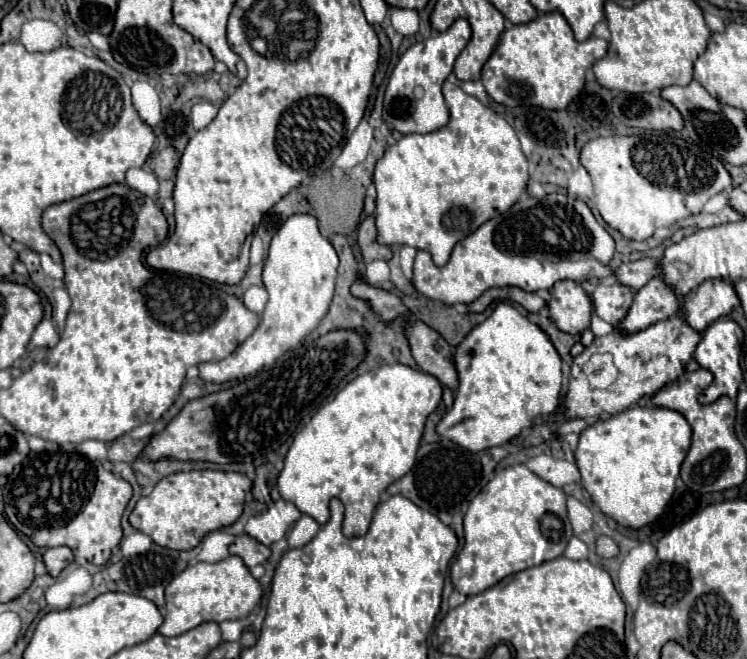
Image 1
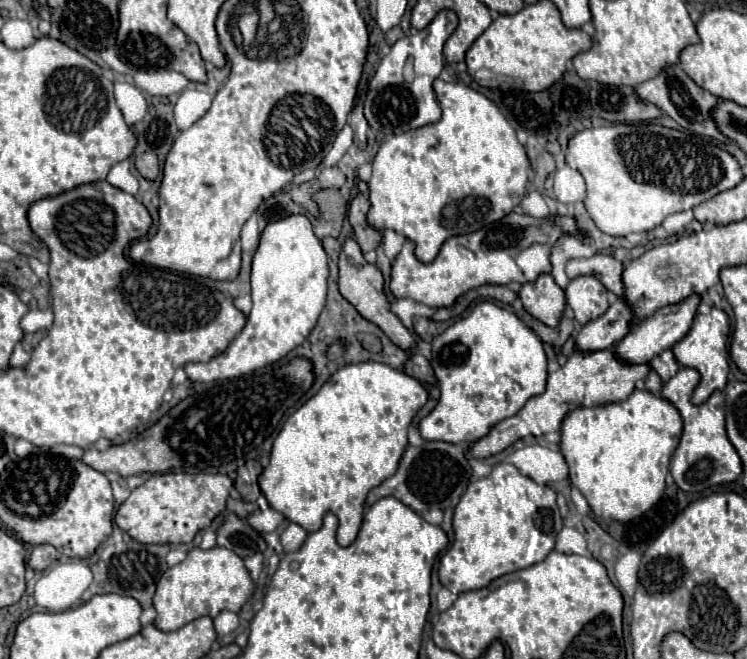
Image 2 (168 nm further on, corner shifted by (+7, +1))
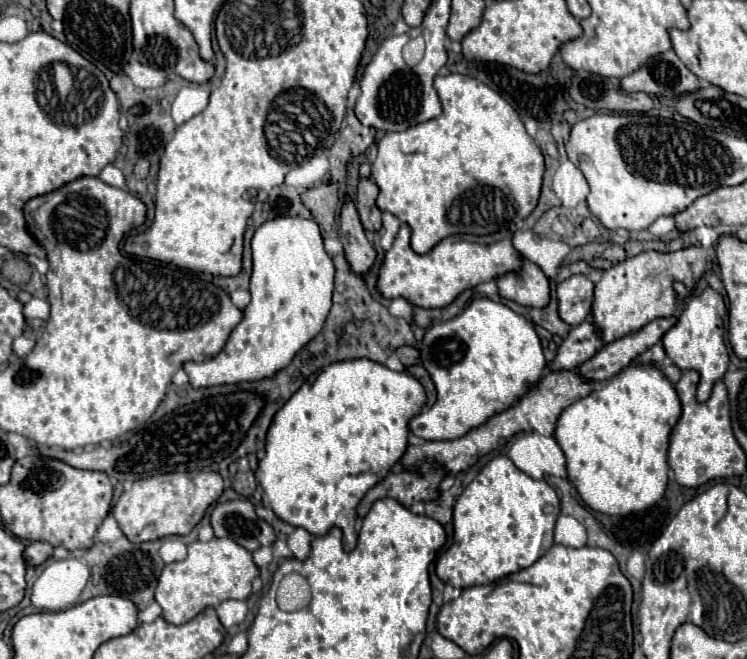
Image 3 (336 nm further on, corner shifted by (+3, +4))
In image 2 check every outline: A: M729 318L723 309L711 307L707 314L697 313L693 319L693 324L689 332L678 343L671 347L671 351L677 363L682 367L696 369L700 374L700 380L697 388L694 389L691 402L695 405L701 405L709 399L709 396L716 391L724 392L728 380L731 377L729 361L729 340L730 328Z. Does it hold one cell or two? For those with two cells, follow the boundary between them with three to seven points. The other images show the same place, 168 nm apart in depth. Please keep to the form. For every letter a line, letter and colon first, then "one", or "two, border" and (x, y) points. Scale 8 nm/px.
A: one

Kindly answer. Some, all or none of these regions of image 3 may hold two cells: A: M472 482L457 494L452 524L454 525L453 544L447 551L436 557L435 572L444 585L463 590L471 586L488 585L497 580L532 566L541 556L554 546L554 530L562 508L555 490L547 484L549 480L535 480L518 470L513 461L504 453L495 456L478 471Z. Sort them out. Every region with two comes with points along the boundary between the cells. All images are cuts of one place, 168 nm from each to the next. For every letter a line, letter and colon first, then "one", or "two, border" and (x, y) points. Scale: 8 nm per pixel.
A: one

